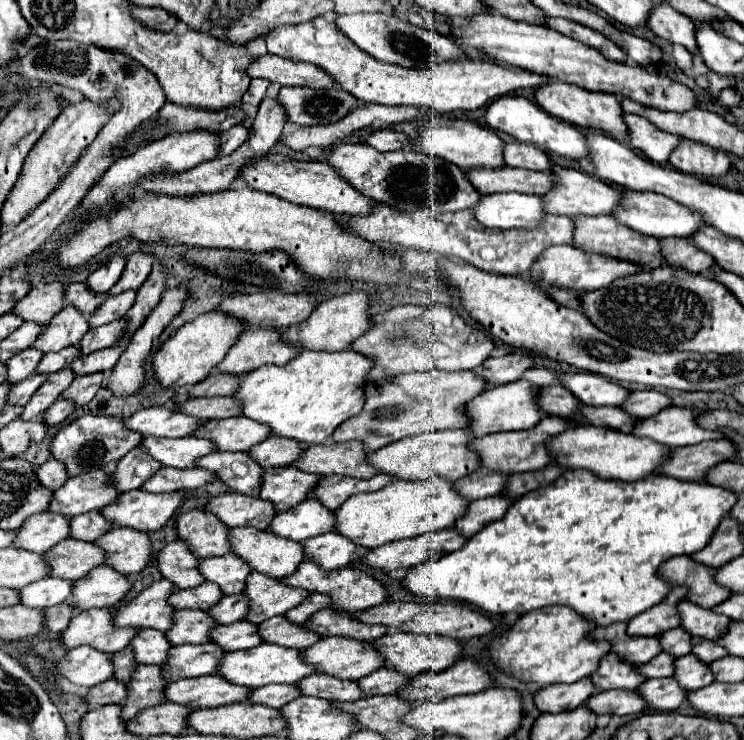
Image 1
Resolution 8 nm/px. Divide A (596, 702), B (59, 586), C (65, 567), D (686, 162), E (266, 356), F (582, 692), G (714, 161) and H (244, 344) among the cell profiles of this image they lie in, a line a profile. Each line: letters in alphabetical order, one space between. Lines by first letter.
A
B
C
D G
E H
F

